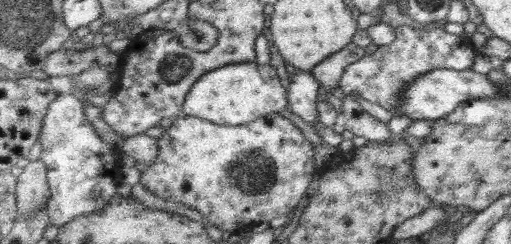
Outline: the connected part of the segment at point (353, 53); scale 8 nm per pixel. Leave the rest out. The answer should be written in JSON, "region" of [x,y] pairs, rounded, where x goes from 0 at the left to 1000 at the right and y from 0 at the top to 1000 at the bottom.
{"region":[[[691,176],[667,201],[667,213],[628,250],[609,299],[636,365],[656,361],[669,332],[675,283],[718,230],[722,221],[714,213],[714,197]]]}

